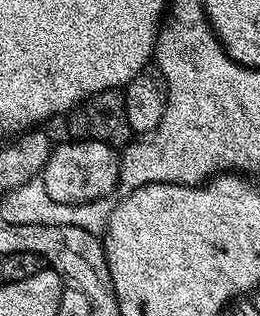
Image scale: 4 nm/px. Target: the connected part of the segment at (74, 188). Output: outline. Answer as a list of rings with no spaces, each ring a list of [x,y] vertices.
[[[69,139],[69,144],[57,143],[46,162],[42,179],[46,194],[54,202],[66,202],[77,206],[97,200],[103,196],[111,197],[120,182],[120,156],[117,149],[103,140]]]

